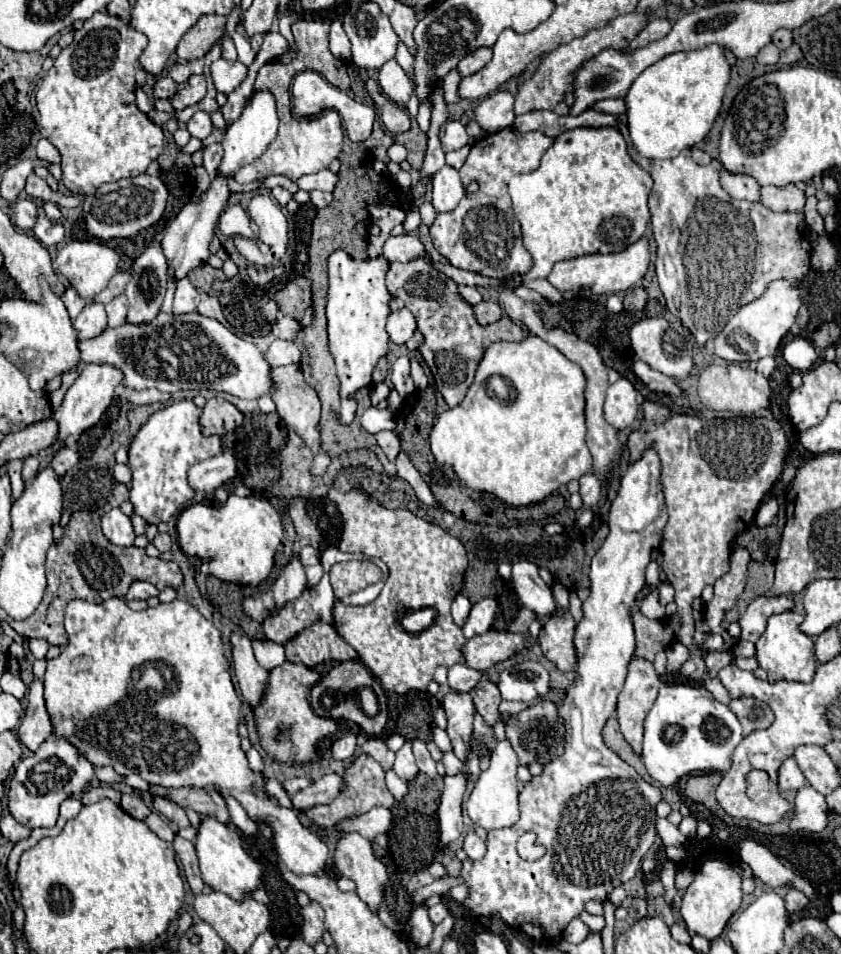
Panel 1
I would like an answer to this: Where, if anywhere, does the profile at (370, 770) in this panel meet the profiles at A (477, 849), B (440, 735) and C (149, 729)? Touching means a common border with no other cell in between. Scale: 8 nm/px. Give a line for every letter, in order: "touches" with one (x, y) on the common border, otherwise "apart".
A: apart
B: apart
C: touches (300, 821)

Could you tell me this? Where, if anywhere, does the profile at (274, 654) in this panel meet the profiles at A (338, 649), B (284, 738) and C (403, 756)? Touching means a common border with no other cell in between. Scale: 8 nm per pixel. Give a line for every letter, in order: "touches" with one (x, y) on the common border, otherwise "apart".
A: touches (284, 652)
B: touches (276, 666)
C: apart

